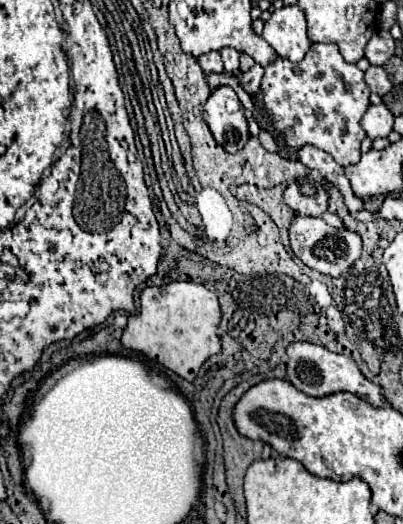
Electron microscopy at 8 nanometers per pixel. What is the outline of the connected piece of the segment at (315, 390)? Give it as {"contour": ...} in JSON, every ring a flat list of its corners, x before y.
{"contour":[[294,341,286,347,286,355,288,355,288,363,286,363,286,377,290,379,290,383,312,395,312,397,322,397,322,395,330,395,330,393,338,393,338,391,350,391,362,399,366,399,370,405,374,407,382,407,386,405,384,395,380,385,372,383,370,379,366,379,356,361,348,355,340,355,340,353,332,353,328,351,324,345,314,345,308,341]]}

